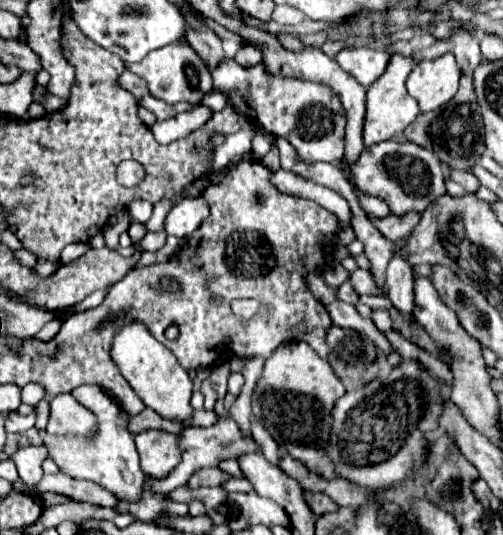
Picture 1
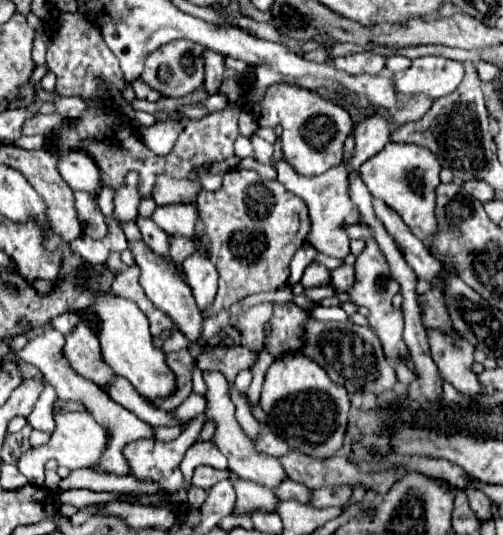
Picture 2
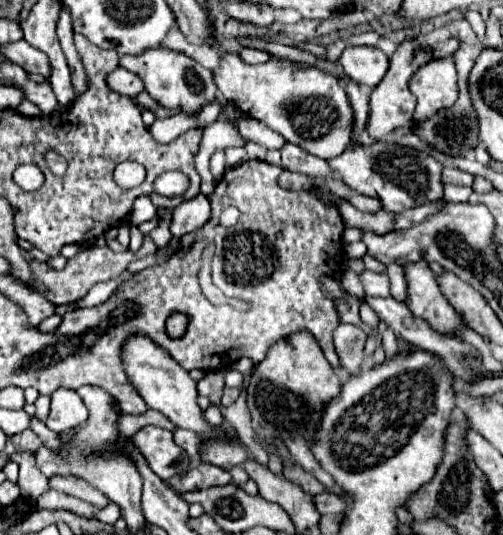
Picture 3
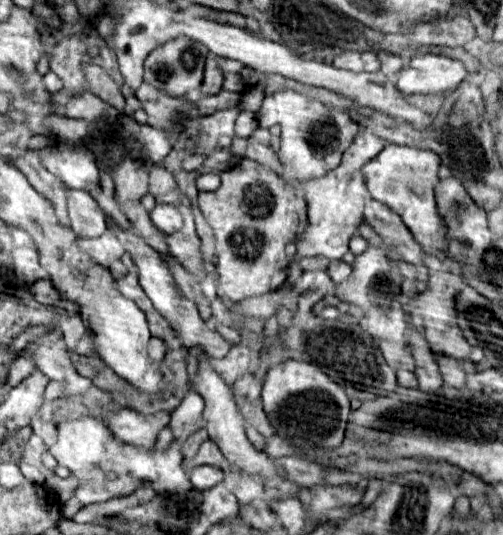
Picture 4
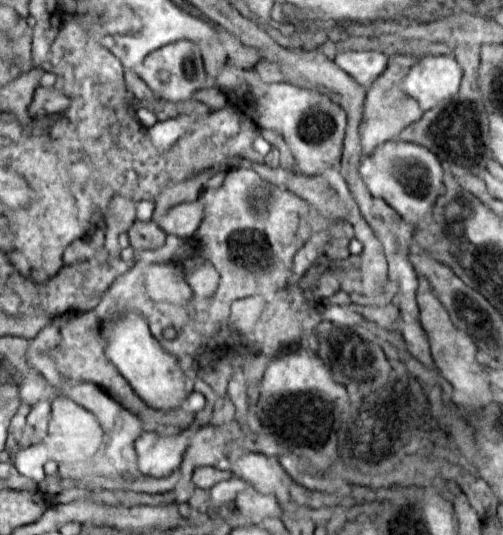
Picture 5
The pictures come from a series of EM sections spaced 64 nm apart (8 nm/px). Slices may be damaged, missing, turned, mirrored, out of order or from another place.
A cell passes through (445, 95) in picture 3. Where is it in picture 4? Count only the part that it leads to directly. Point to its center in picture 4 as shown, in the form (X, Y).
(426, 73)

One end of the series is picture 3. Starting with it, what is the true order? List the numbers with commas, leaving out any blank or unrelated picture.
3, 1, 5, 2, 4

